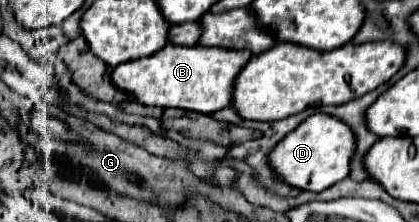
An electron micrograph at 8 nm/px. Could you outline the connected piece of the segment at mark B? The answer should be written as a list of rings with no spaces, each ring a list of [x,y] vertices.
[[[168,44],[152,58],[124,62],[110,72],[110,80],[124,92],[132,94],[136,102],[160,108],[184,108],[202,114],[214,114],[232,104],[232,86],[236,74],[248,64],[252,54],[248,50],[224,50],[206,46],[176,46]]]

